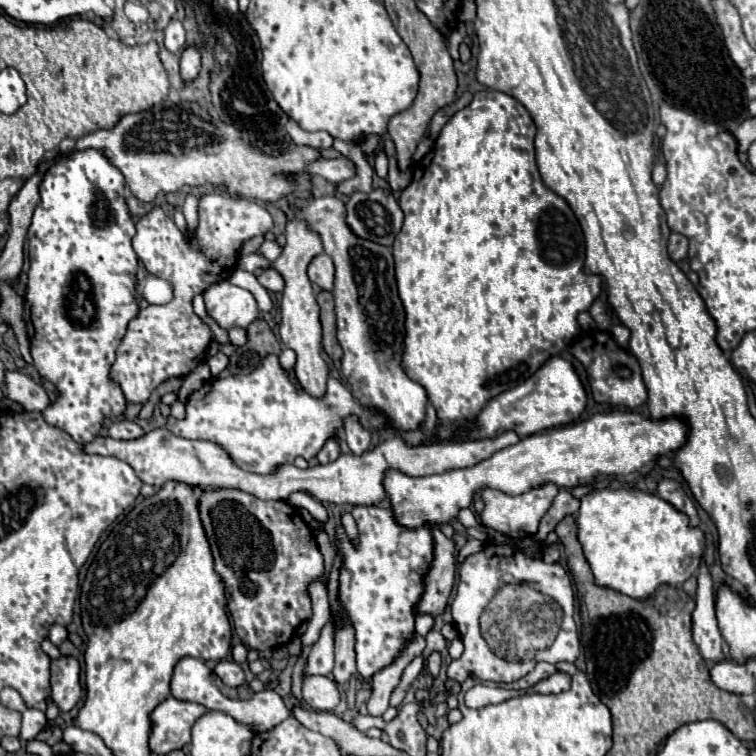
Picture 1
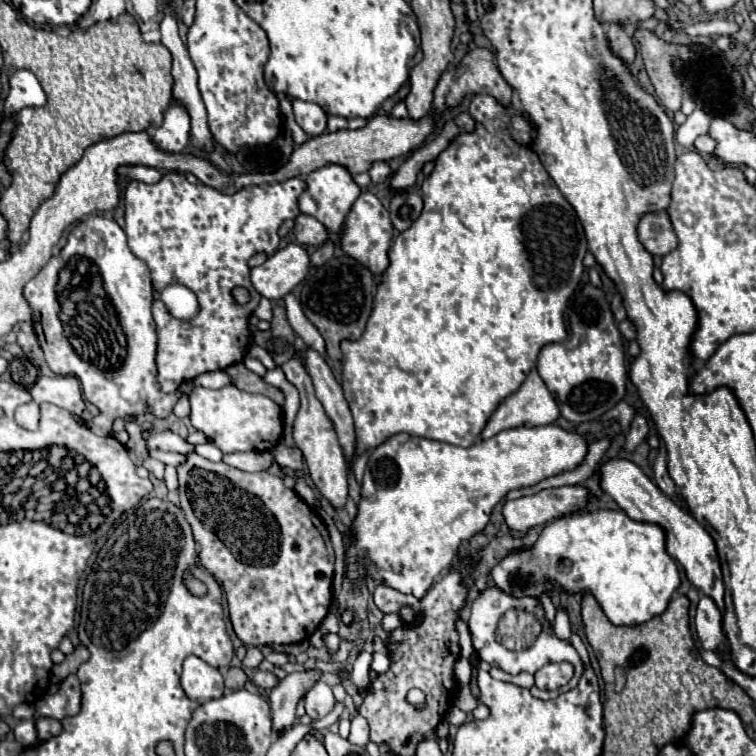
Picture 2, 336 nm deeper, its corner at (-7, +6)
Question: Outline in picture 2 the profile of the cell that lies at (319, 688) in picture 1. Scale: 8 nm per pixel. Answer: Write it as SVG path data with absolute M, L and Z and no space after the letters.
M321 681L315 683L305 695L305 709L313 721L325 717L333 709L333 705L335 705L335 699L327 683L321 683Z

